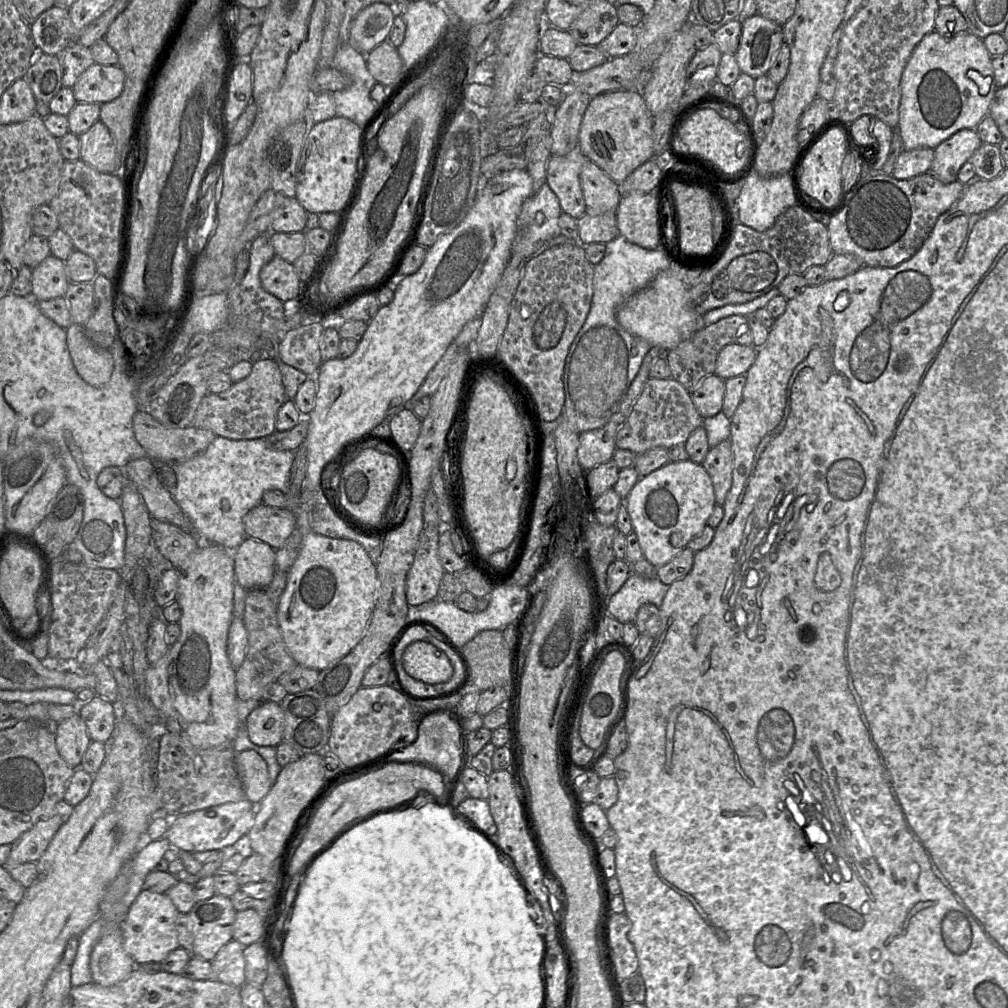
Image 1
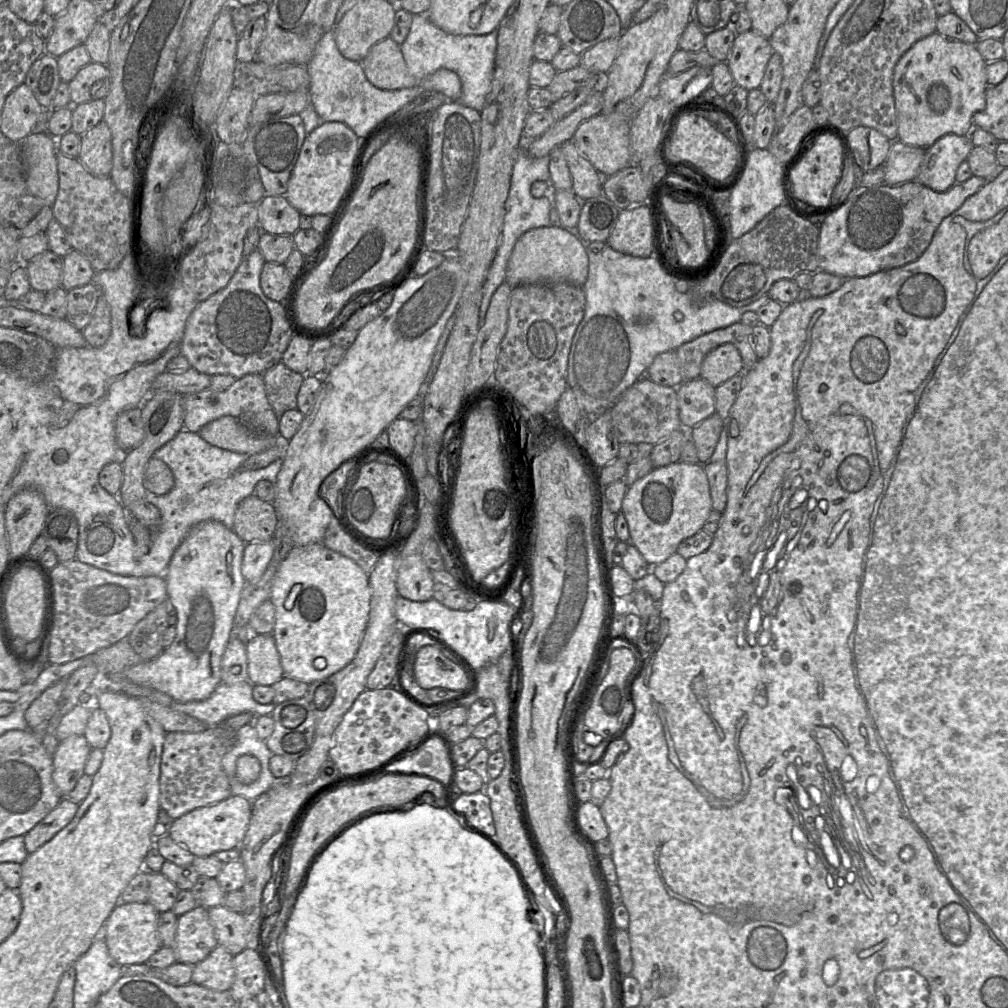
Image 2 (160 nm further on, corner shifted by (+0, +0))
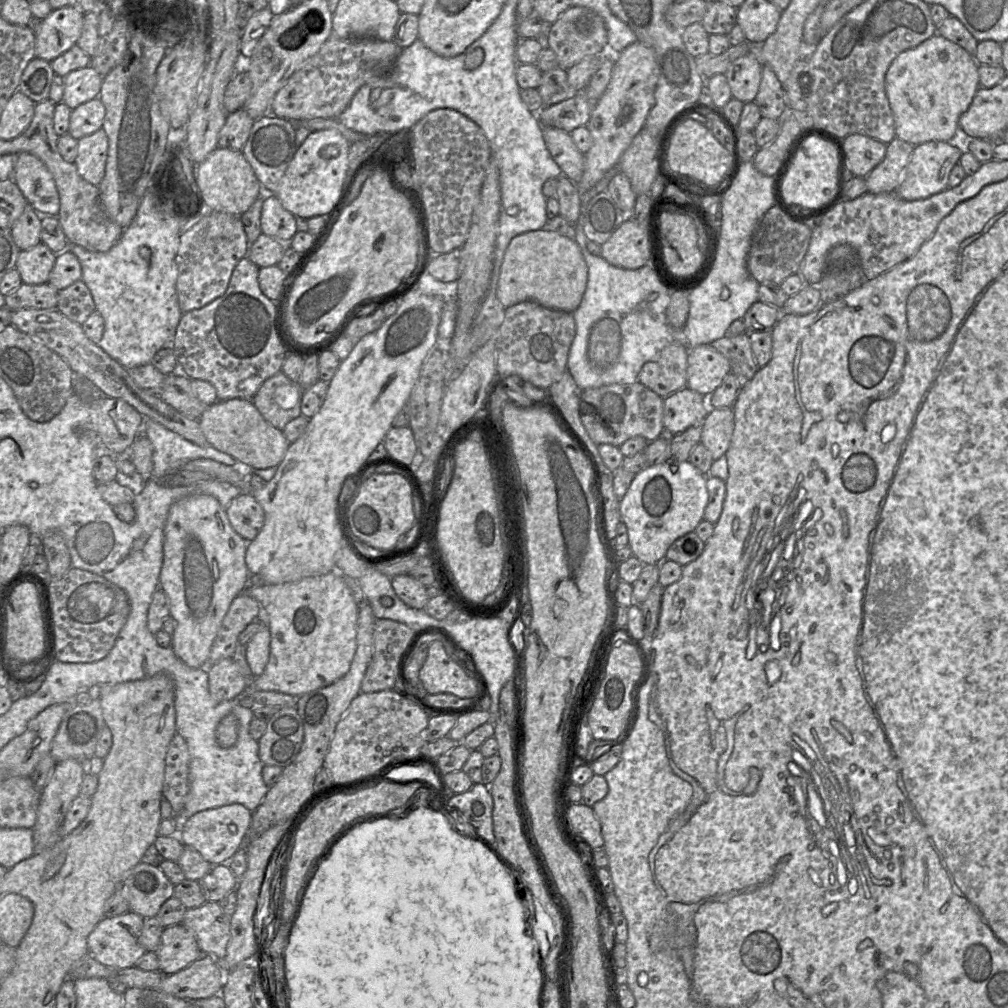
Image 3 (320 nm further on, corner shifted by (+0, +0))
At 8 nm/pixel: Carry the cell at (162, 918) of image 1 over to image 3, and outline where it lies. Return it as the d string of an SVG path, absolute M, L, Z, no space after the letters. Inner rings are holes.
M129 911L115 917L103 917L88 936L88 953L110 968L135 966L146 953L139 943L144 918Z

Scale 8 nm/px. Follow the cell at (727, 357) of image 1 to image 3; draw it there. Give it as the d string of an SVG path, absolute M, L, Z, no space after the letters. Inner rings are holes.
M702 344L689 350L687 387L707 399L731 372L729 360L710 344Z

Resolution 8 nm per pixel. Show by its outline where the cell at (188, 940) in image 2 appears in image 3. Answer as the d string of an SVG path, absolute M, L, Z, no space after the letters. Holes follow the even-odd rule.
M182 923L164 928L158 949L159 971L174 974L202 956L193 932Z

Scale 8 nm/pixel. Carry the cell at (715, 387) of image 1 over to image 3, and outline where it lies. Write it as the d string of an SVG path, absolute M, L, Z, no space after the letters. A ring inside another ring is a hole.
M689 387L682 388L664 398L664 434L674 436L702 424L708 412L708 399L704 395Z

